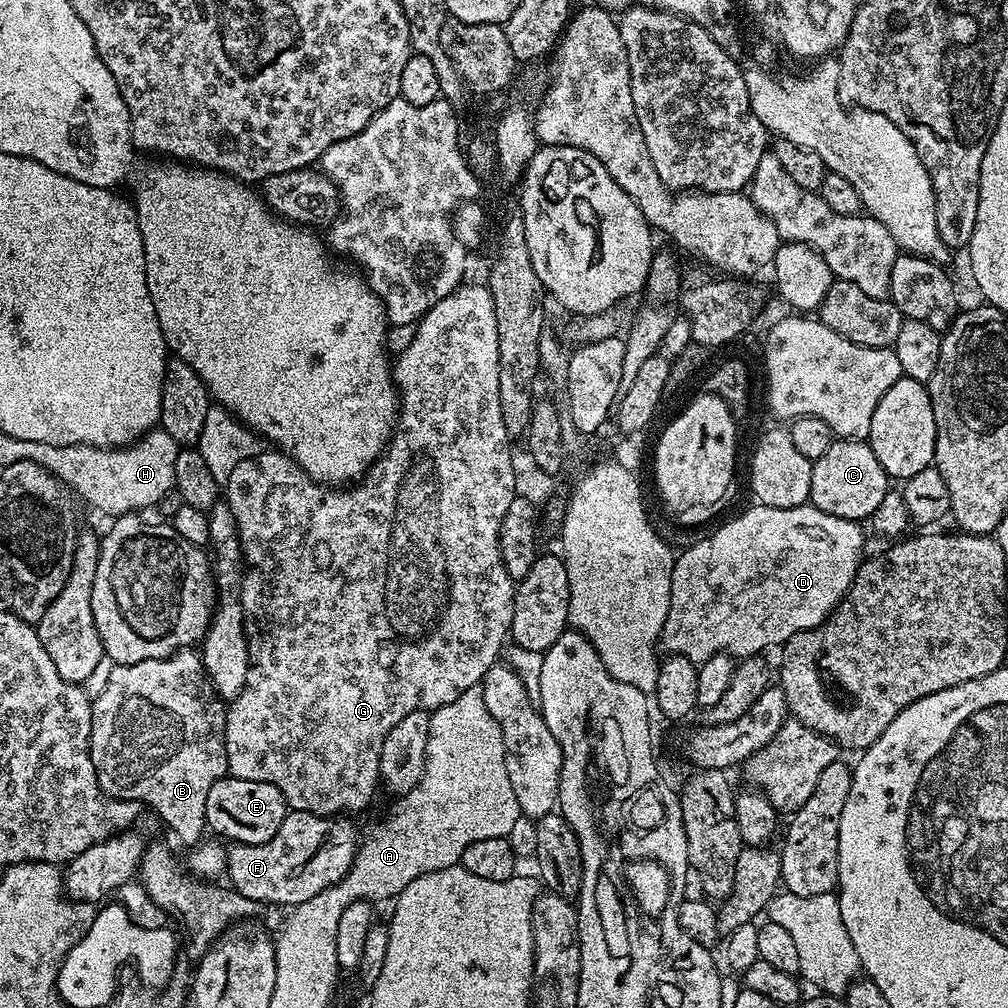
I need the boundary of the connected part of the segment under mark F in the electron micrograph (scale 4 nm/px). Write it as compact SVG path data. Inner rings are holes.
M289 811L282 822L278 834L270 838L265 844L237 844L228 848L227 879L231 887L241 892L246 898L264 904L284 904L288 900L288 887L292 879L311 862L321 855L326 841L329 839L328 831L333 821L327 816L316 816L312 812Z

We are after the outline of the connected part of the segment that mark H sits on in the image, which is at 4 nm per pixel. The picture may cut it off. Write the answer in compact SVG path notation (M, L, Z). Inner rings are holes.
M153 430L123 448L95 448L89 444L42 444L38 448L38 462L51 475L68 485L81 501L84 499L90 507L105 512L108 518L115 518L139 513L139 508L155 509L162 494L173 491L175 459L181 449L181 445L170 434Z

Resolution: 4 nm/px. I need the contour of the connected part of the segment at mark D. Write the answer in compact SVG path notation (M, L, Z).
M759 502L753 505L675 557L670 610L662 633L663 651L665 648L673 657L693 662L721 654L755 657L760 654L756 652L783 646L794 634L817 628L848 593L862 563L866 537L857 521L826 514L810 502L793 508L775 508Z

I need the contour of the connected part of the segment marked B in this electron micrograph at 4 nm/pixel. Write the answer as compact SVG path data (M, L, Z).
M181 648L161 660L115 665L105 690L92 701L88 753L102 790L116 800L139 800L147 807L149 804L168 823L169 830L180 835L184 846L200 843L206 832L206 794L210 794L214 782L229 775L224 745L225 715L225 701L212 689L199 651Z

